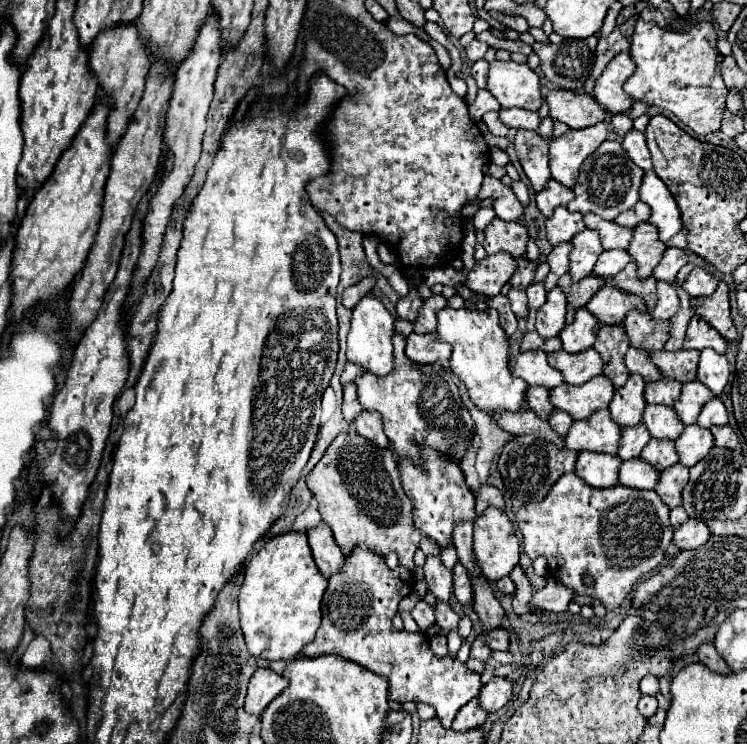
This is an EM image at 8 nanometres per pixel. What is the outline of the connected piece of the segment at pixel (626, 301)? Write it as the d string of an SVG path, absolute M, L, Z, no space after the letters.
M604 284L594 298L588 302L588 310L602 322L602 324L620 324L624 322L626 314L632 308L644 310L644 300L636 294L628 294L624 290L616 290L614 284Z

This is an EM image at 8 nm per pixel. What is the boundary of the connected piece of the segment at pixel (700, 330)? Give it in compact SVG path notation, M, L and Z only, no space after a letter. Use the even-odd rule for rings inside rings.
M692 316L688 322L686 330L686 340L684 340L686 350L704 350L704 348L714 348L716 352L724 354L728 348L728 342L724 340L722 334L718 334L716 328L712 328L704 318Z

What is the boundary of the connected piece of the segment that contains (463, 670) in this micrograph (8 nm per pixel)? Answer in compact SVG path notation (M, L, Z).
M366 546L352 550L352 554L346 556L344 570L328 578L328 590L322 602L322 624L316 638L304 646L302 654L308 658L338 654L376 674L382 674L390 684L390 700L426 702L434 706L442 726L450 728L458 710L480 694L480 674L470 672L462 662L456 664L450 656L438 658L430 650L426 634L394 630L392 618L398 602L412 592L410 576L410 570L404 566L390 570L384 556L372 554Z

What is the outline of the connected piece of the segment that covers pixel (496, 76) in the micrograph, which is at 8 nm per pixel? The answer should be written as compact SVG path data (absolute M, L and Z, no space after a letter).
M492 62L488 72L488 90L502 108L538 110L542 106L540 76L528 64Z

